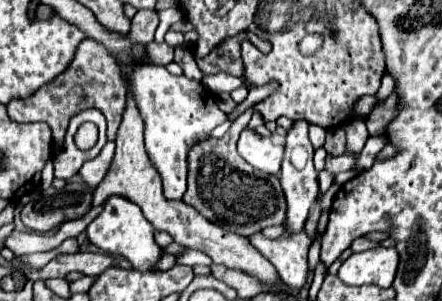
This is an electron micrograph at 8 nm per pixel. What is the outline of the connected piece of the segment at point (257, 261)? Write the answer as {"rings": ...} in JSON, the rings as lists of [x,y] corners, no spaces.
{"rings":[[[128,95],[128,107],[122,119],[122,125],[118,129],[118,139],[116,139],[116,153],[112,159],[112,165],[104,177],[104,181],[94,189],[92,195],[92,207],[98,207],[106,201],[108,195],[124,195],[130,201],[134,201],[144,217],[158,229],[158,231],[166,231],[172,235],[172,239],[178,245],[184,245],[188,249],[198,249],[206,255],[212,257],[214,263],[220,263],[228,269],[238,269],[244,271],[252,277],[256,277],[262,285],[282,285],[280,275],[274,271],[274,267],[262,259],[262,255],[258,255],[256,247],[252,247],[248,237],[242,235],[234,235],[230,231],[224,231],[222,227],[218,227],[216,223],[210,223],[208,219],[204,219],[202,215],[198,215],[198,211],[194,211],[194,207],[186,205],[184,201],[170,201],[162,195],[162,181],[158,171],[154,171],[154,165],[144,149],[144,139],[142,139],[142,117],[132,101],[132,97]]]}

